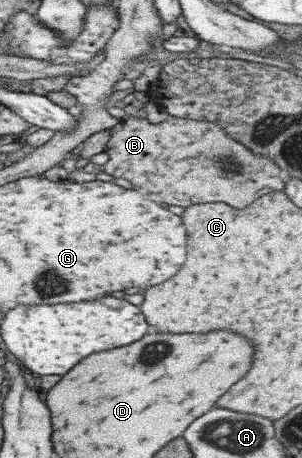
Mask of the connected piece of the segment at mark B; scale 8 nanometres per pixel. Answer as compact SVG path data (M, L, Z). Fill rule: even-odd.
M168 116L167 119L159 123L151 124L146 118L126 117L120 119L116 125L109 128L109 131L110 137L104 147L104 152L108 154L108 161L104 165L101 165L102 172L111 175L112 181L116 183L137 188L144 193L155 193L165 206L179 205L185 208L192 205L192 203L222 201L222 203L230 205L230 207L234 207L234 209L242 209L242 207L245 207L244 203L250 205L254 199L258 199L258 197L262 197L262 195L270 191L283 191L284 189L284 174L276 163L272 163L268 157L262 157L262 155L252 153L250 149L246 149L240 142L234 141L234 139L226 135L226 131L222 127L218 127L216 123L210 123L210 121L202 121L200 119L196 121L194 119L184 119L184 117Z

